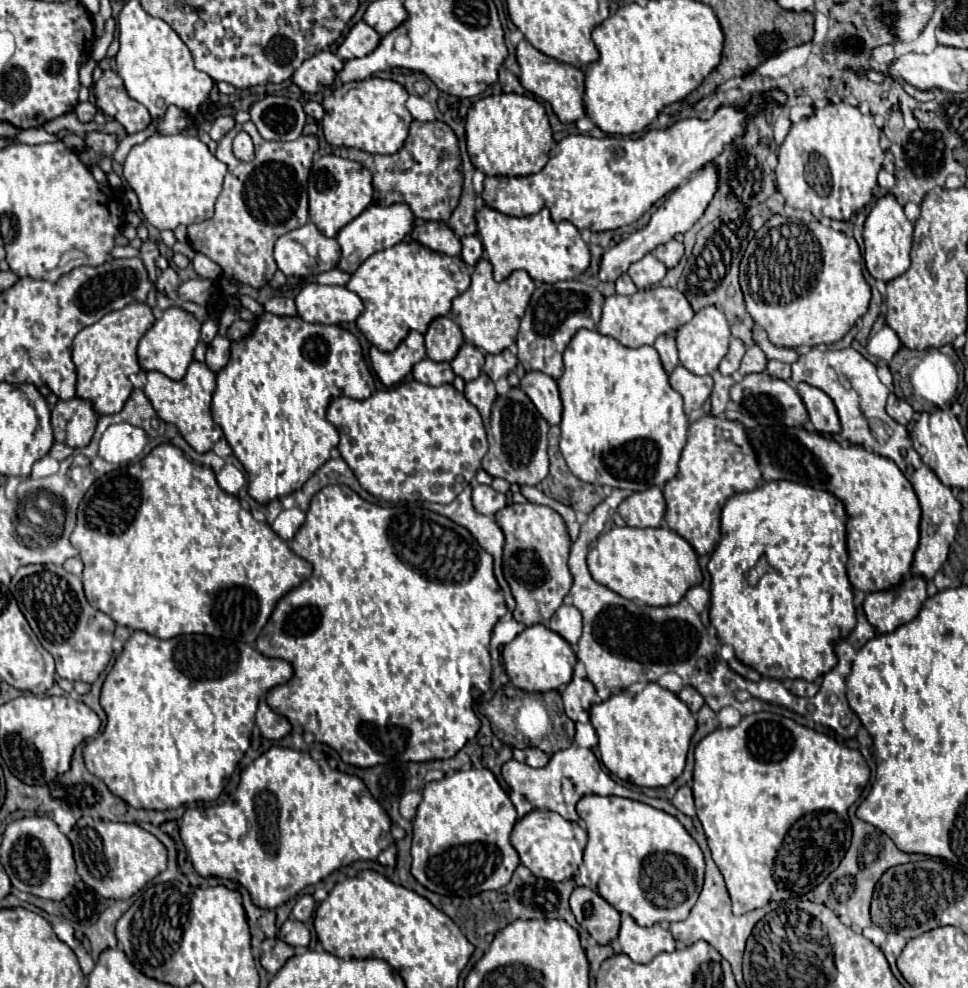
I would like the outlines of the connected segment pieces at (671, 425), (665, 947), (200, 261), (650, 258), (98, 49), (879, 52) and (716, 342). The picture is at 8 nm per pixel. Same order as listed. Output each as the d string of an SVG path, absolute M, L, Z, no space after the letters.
M580 329L570 339L562 357L564 373L556 381L562 399L560 451L570 471L592 485L628 491L648 489L648 485L662 489L662 485L678 473L678 459L686 445L688 419L680 395L668 385L668 373L660 365L656 349L652 345L630 349L614 337L598 333L598 329Z
M622 915L618 943L634 963L650 963L658 953L676 949L670 931L662 929L658 923L652 927L640 927L630 915Z
M196 253L192 265L195 272L203 279L217 280L223 276L222 269L201 253Z
M648 253L640 261L636 261L628 267L628 275L632 277L632 281L636 283L638 289L646 289L646 287L658 285L662 281L662 277L666 275L666 267L660 265L660 261L656 261L656 257L652 253Z
M110 17L105 24L103 36L95 39L92 44L91 58L95 61L99 62L106 56L110 44L114 40L115 29L116 22L113 17Z
M884 45L884 47L878 47L872 51L872 63L880 71L886 71L894 61L896 61L896 53L894 53L892 45Z
M714 305L696 311L694 317L676 331L676 347L678 347L680 365L684 365L694 375L710 375L712 371L718 369L718 363L724 359L730 337L732 337L730 327L722 311L718 311Z

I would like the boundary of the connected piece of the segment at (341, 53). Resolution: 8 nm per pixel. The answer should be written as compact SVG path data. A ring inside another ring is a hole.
M358 21L348 31L344 41L338 45L336 55L346 61L356 59L356 57L364 57L364 55L372 53L372 49L376 49L378 43L380 43L380 35L370 25L364 25L364 21Z

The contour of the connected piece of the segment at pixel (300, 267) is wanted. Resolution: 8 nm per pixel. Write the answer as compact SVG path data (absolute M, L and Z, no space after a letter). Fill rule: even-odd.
M312 221L278 237L274 245L274 259L286 277L312 275L320 257L334 267L340 259L340 245L336 239L324 237Z

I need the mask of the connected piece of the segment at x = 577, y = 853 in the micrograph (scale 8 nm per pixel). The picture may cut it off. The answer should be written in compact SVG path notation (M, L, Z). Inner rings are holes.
M534 809L534 811L530 811L530 813L526 813L522 819L518 819L516 821L516 825L514 825L514 831L512 831L512 837L510 837L510 843L514 845L514 849L518 851L518 855L520 855L520 861L536 875L536 877L542 877L542 879L548 879L548 881L564 881L564 879L570 879L574 873L576 873L576 869L578 869L578 865L583 861L583 850L585 844L587 842L587 836L585 837L585 830L584 830L584 837L579 837L578 832L581 833L581 826L579 825L578 821L568 821L568 819L564 819L564 817L560 817L558 813L552 813L552 811L540 811L540 809Z

